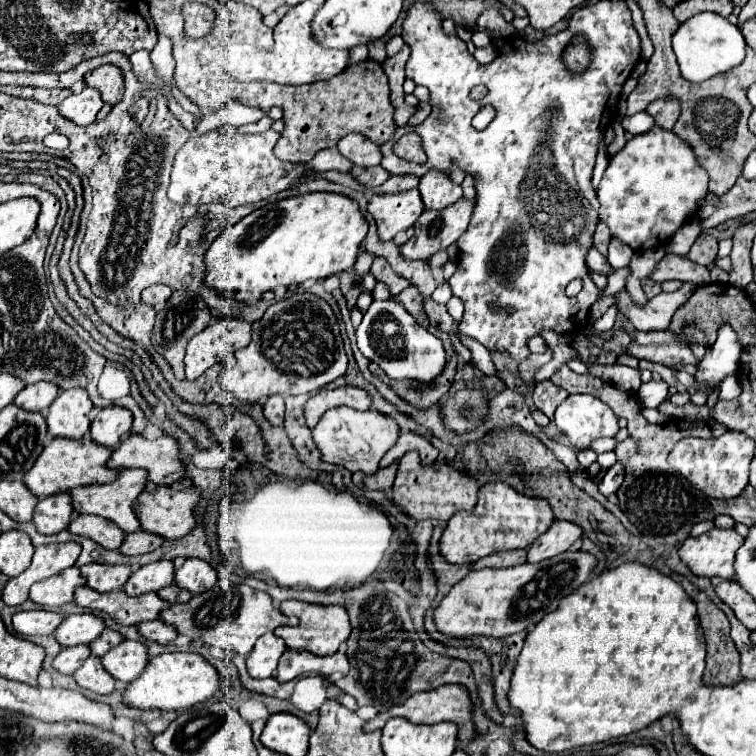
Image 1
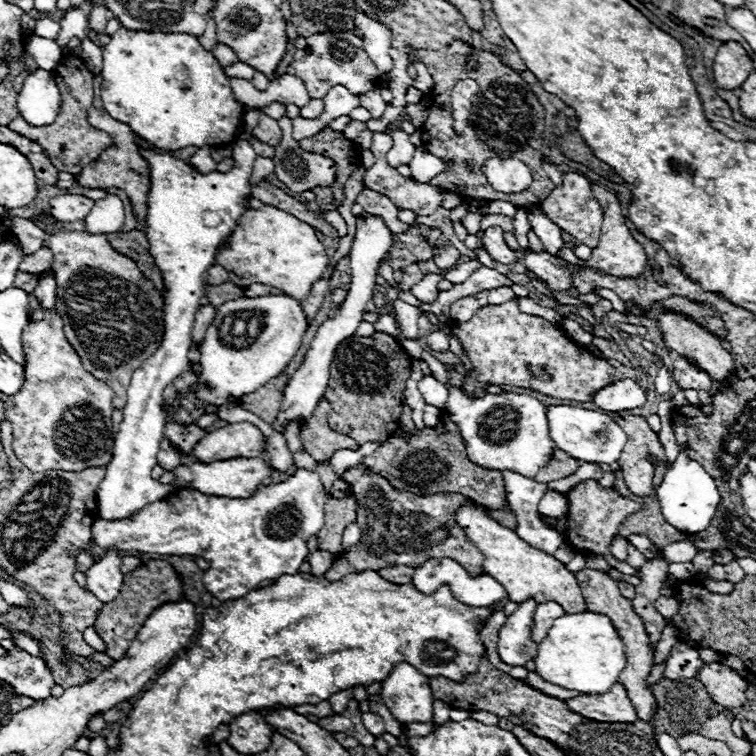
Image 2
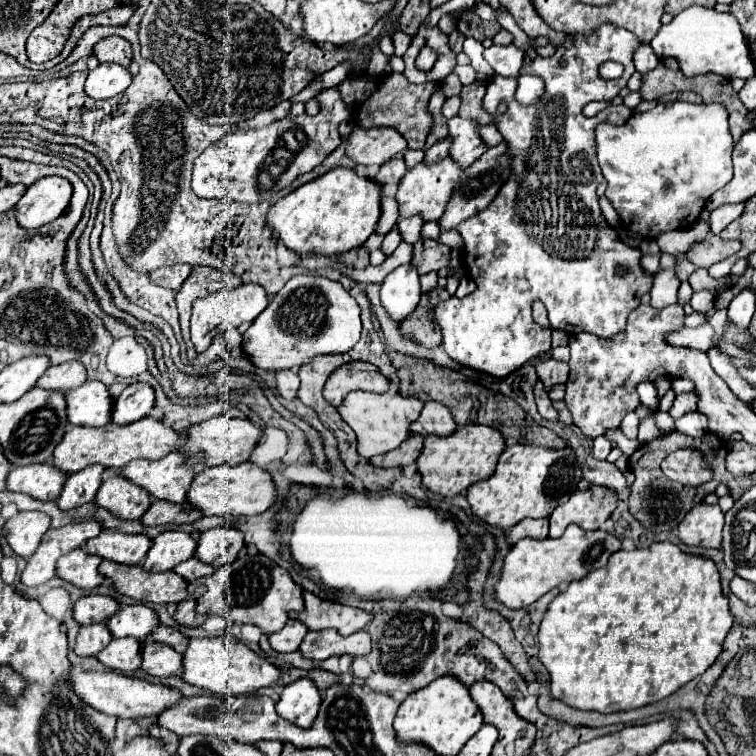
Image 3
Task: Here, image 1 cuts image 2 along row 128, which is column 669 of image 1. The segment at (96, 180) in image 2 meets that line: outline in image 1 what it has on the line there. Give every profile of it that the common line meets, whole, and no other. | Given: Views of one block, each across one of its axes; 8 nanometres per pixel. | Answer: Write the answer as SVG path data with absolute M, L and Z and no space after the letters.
M654 100L654 102L650 102L646 112L654 118L656 126L660 126L664 130L672 130L674 122L678 120L680 106L676 102L670 102L670 100Z

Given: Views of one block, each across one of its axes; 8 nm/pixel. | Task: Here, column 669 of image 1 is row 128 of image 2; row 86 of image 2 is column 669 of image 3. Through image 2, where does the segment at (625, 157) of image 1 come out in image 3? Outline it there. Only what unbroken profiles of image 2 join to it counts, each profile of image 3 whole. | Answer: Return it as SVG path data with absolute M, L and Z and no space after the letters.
M668 102L644 114L632 114L622 126L600 124L596 130L598 162L608 180L606 198L612 202L624 226L642 238L658 238L668 230L692 226L704 210L708 198L732 180L732 136L728 130L728 112L722 104Z

